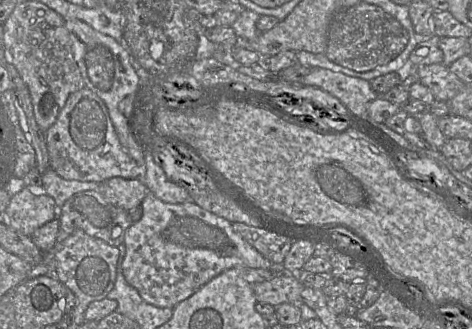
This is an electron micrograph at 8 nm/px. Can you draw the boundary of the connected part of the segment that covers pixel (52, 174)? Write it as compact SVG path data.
M51 167L42 174L42 187L45 193L54 199L56 206L59 208L78 192L87 190L98 191L99 184L92 181L64 179Z

